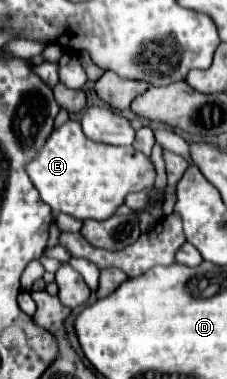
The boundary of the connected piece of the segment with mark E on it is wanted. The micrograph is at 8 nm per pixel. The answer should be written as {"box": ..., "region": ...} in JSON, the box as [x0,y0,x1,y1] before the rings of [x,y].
{"box":[27,119,157,221],"region":[[[75,119],[51,133],[41,153],[27,165],[27,173],[53,213],[67,213],[79,221],[113,217],[129,193],[151,189],[157,177],[151,157],[133,147],[95,143],[85,137],[81,123]]]}

